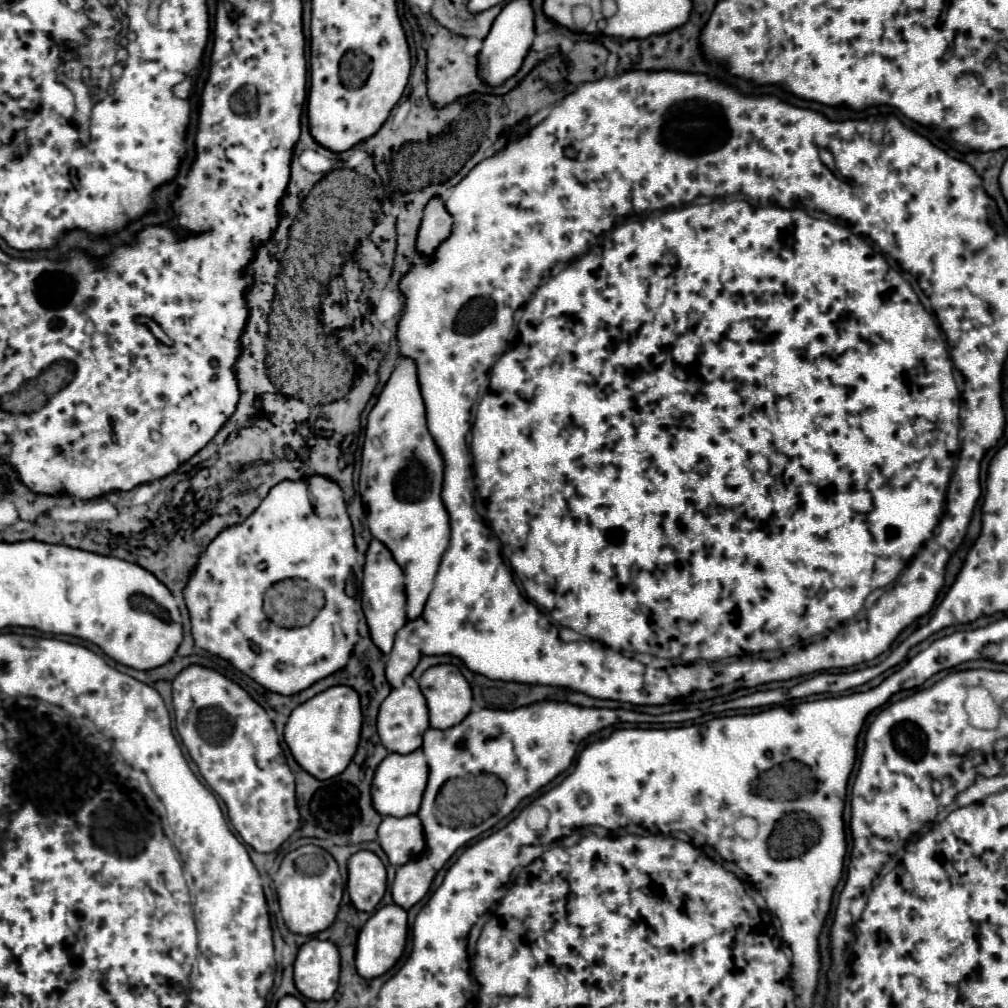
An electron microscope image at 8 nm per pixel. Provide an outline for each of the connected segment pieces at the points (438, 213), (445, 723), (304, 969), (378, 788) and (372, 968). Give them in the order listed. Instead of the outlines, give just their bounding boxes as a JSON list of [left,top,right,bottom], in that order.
[[416,197,452,253],[420,665,472,729],[294,939,340,1001],[372,749,428,817],[356,905,408,979]]

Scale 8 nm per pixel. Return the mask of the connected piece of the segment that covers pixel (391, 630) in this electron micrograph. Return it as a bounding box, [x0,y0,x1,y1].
[362,539,406,655]

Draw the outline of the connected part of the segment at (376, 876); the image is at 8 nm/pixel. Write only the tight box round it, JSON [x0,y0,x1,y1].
[348,851,386,911]

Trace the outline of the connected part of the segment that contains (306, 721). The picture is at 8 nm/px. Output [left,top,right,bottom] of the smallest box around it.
[284,687,362,781]

